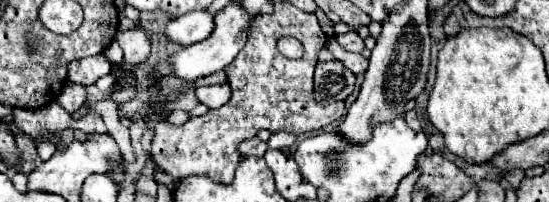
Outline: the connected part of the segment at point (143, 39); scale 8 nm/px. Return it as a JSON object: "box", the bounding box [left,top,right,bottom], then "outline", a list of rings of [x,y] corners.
{"box":[115,25,151,65],"outline":[[[137,25],[133,29],[117,33],[115,39],[119,41],[119,45],[125,51],[125,63],[127,65],[139,65],[149,57],[151,39],[149,39],[149,33],[143,27]]]}

